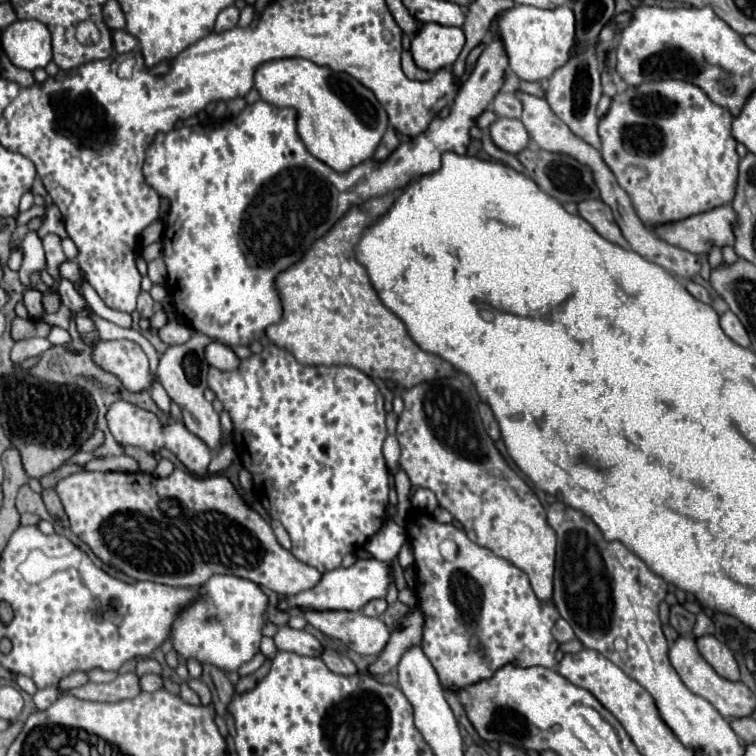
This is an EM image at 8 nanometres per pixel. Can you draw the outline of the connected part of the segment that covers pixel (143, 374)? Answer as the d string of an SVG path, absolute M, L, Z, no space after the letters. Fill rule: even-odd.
M96 341L94 361L118 375L128 391L142 391L152 383L146 353L134 341Z

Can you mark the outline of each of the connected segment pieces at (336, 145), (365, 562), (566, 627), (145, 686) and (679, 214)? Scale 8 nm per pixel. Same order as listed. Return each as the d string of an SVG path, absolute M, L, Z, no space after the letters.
M280 59L260 65L254 81L264 101L296 109L296 129L302 143L310 155L336 173L346 173L370 159L388 129L388 115L374 93L346 73L330 71L306 59Z
M358 559L352 567L338 567L326 571L322 579L308 591L288 595L278 601L278 611L360 611L368 601L384 597L388 583L392 581L390 563L378 559Z
M558 619L558 621L556 621L556 625L554 625L554 629L552 629L552 635L554 635L554 639L556 639L558 643L566 643L566 641L576 639L570 623L564 621L564 619Z
M142 675L140 677L140 685L142 685L142 691L158 691L158 689L162 689L164 687L164 683L162 683L162 677L160 675Z
M668 79L668 81L660 81L660 83L642 83L638 87L628 87L626 91L618 93L612 99L612 107L610 111L600 119L600 139L602 139L602 157L606 161L606 165L612 169L612 173L618 179L618 185L630 195L632 207L636 211L636 215L640 217L640 221L652 229L658 225L666 225L666 223L674 223L680 219L688 219L692 215L698 215L700 211L710 211L712 207L722 207L728 205L734 199L736 193L736 175L738 175L738 153L736 153L736 139L732 139L730 133L730 125L732 125L732 115L730 111L726 111L724 107L712 103L704 91L700 91L700 87L692 85L692 83L684 83L684 81L676 81L676 79Z

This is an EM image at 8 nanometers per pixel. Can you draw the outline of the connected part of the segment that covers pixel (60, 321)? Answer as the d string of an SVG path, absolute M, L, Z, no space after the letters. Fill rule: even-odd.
M60 305L58 313L54 313L54 315L46 313L46 317L44 317L42 321L52 323L52 325L58 325L58 327L62 327L62 329L68 329L70 323L72 323L72 315L70 315L70 309L68 309L66 305Z

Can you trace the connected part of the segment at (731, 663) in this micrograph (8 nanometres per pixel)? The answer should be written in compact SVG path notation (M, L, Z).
M706 635L706 637L700 637L696 639L696 645L698 645L698 651L700 655L712 665L712 669L728 679L728 681L740 681L740 669L738 669L738 663L732 655L732 651L720 643L716 637L712 635Z

